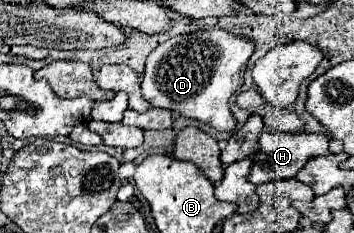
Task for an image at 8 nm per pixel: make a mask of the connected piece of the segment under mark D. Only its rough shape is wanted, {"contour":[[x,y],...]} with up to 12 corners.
{"contour":[[213,28],[159,44],[141,94],[229,132],[253,42]]}

